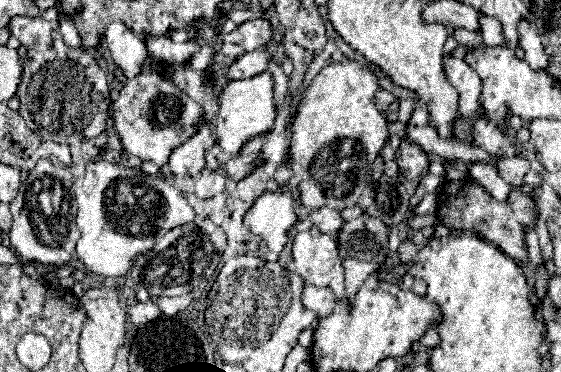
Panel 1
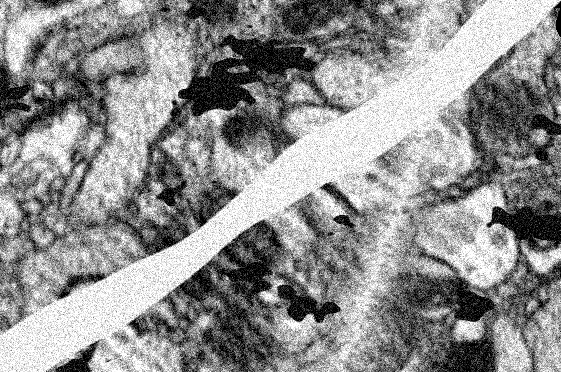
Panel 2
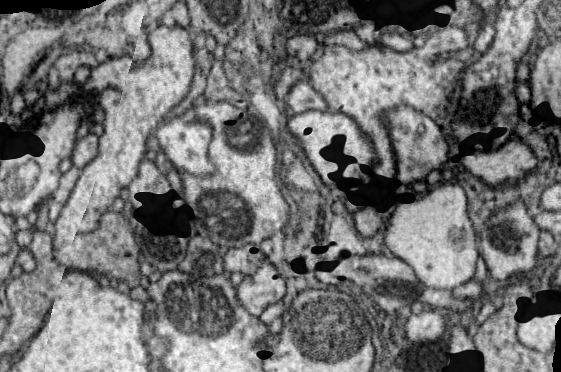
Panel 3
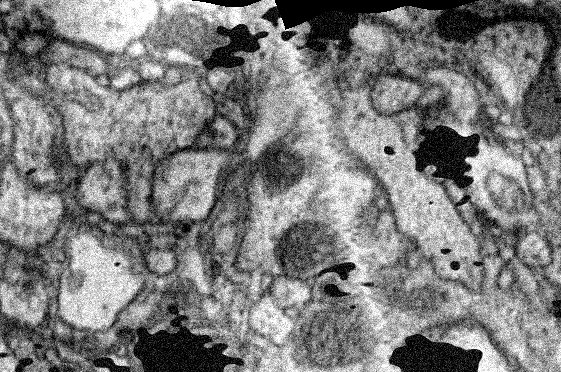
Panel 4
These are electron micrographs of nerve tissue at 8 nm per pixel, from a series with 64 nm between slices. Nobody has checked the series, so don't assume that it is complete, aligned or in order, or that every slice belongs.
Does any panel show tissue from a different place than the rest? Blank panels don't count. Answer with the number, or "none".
none

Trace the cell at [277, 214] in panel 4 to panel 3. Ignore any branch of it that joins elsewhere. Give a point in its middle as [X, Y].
[241, 204]

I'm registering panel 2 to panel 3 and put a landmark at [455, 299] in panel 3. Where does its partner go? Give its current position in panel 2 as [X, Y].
[500, 298]

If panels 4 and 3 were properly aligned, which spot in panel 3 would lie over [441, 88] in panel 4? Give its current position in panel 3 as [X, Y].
[81, 71]

